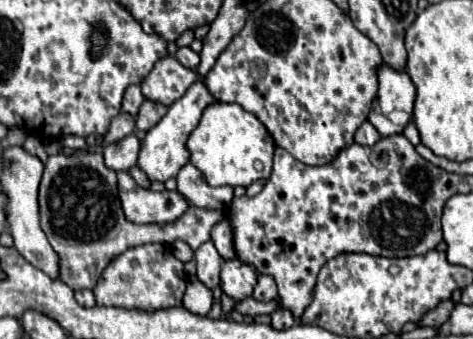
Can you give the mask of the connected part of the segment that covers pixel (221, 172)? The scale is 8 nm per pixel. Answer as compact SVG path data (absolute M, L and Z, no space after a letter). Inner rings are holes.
M215 103L203 111L197 129L191 133L187 147L191 151L191 163L205 175L209 185L249 187L255 181L269 179L275 155L275 141L267 133L265 125L249 111L235 103ZM255 163L263 163L263 171L255 169Z

